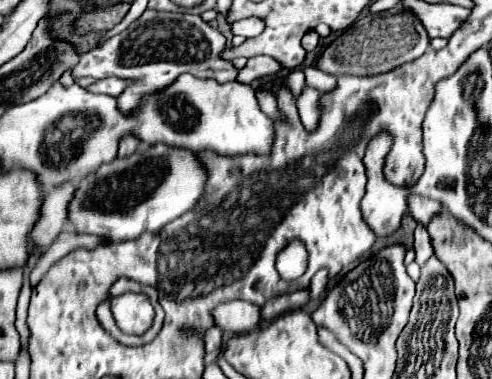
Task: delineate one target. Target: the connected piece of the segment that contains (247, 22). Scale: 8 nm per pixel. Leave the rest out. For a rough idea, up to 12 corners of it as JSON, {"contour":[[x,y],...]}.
{"contour":[[259,17],[231,23],[233,35],[255,37],[263,33],[265,23]]}

